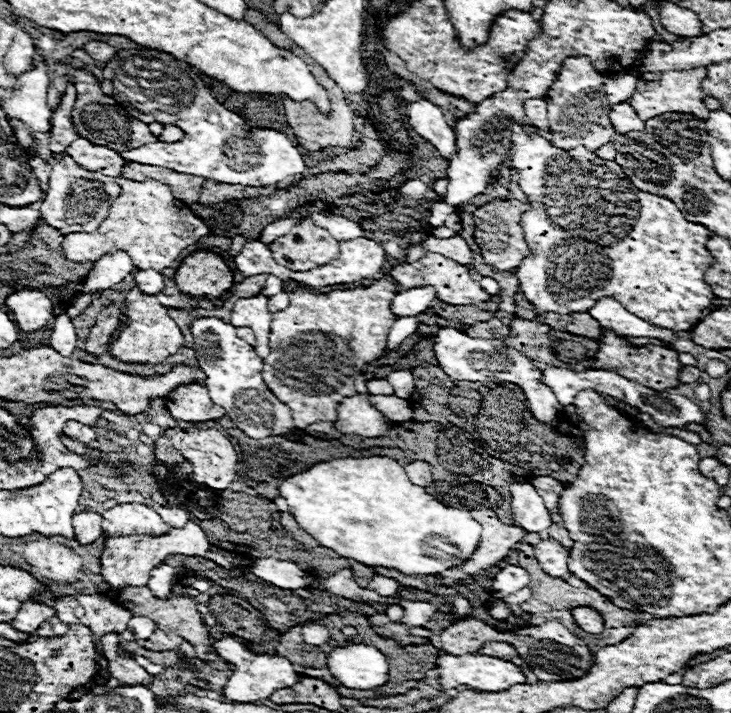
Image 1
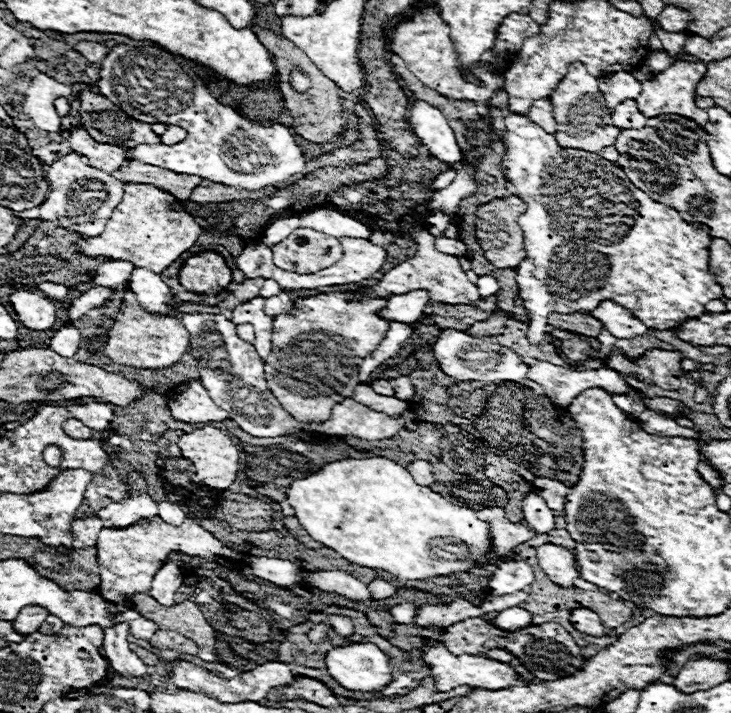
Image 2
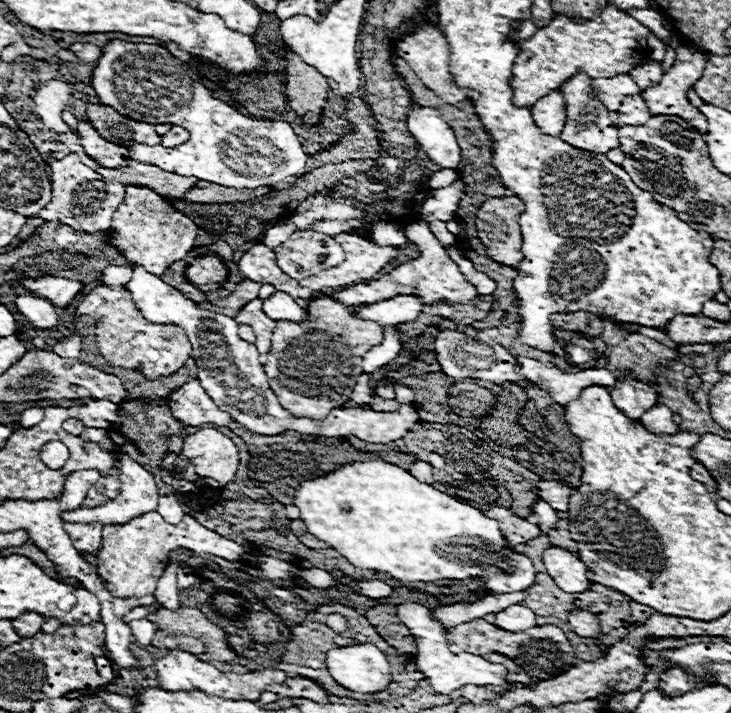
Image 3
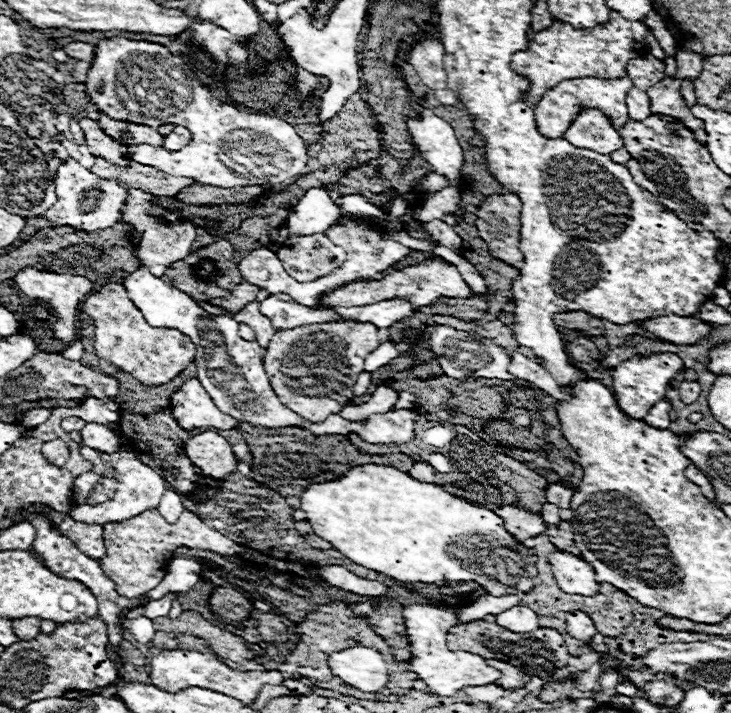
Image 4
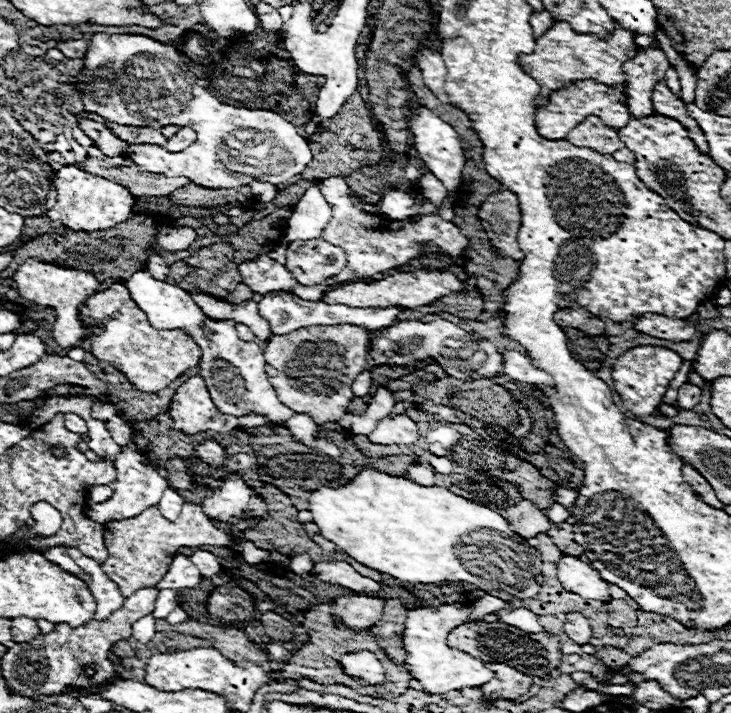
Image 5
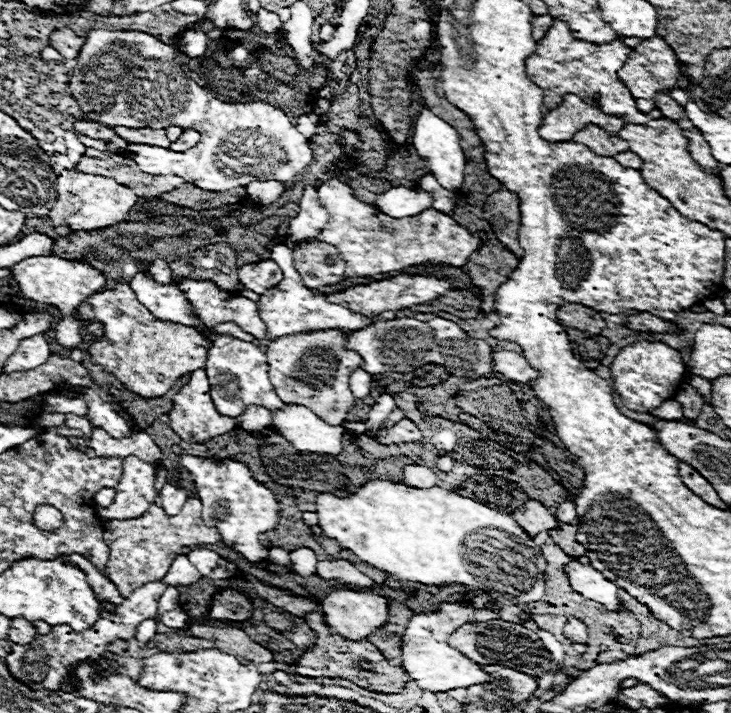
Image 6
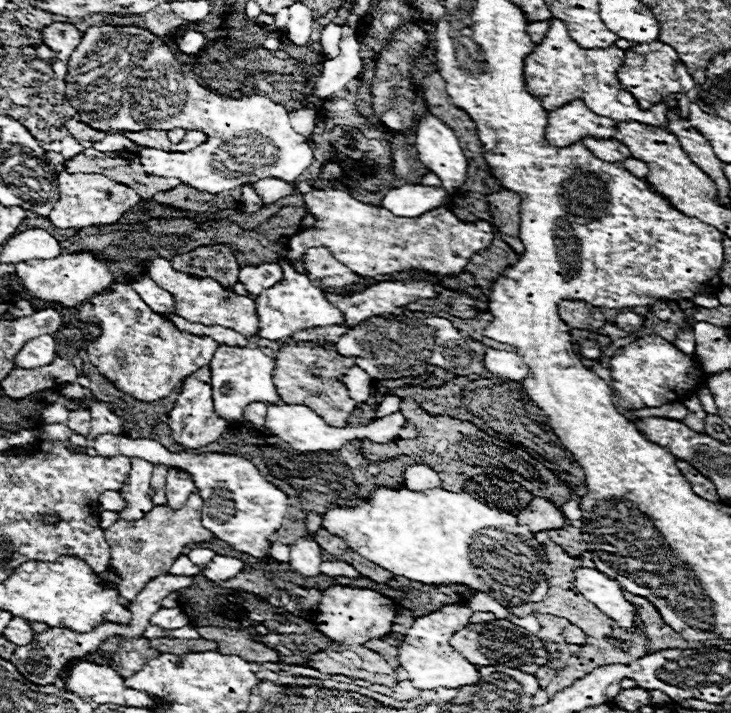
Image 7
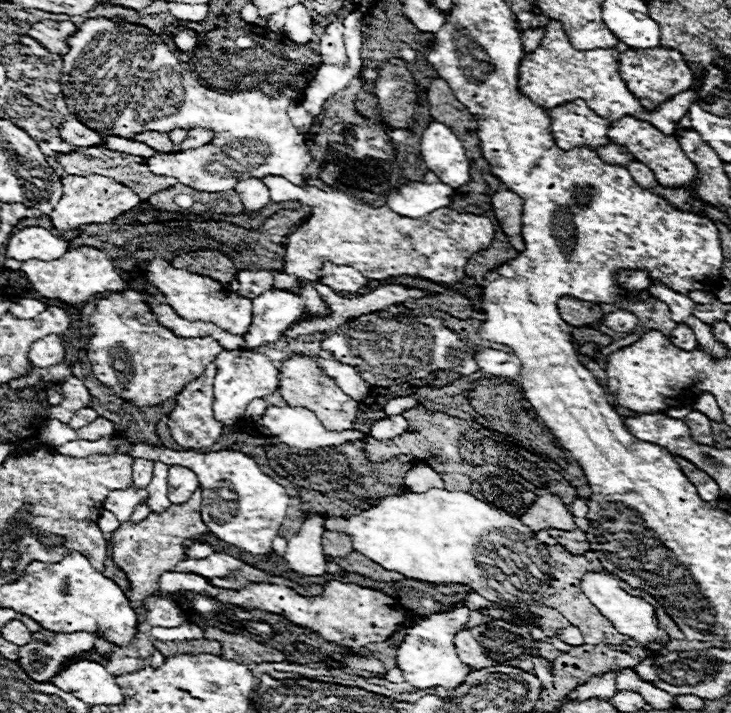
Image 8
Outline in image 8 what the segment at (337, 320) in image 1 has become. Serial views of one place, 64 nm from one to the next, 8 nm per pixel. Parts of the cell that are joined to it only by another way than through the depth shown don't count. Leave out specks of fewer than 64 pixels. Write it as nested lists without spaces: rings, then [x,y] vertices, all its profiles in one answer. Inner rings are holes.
[[[300,356],[288,358],[280,370],[280,388],[282,388],[280,394],[286,404],[290,404],[294,408],[298,408],[298,406],[310,408],[318,416],[322,426],[326,426],[326,430],[342,432],[342,430],[354,428],[354,420],[358,414],[358,402],[352,400],[348,394],[344,394],[332,378],[318,372],[316,362],[312,358],[300,358]]]

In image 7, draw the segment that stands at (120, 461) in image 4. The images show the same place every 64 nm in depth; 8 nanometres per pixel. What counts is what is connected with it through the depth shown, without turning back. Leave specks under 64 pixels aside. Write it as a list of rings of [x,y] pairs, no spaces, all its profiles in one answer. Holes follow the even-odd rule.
[[[138,458],[132,460],[130,476],[120,490],[122,496],[128,500],[128,508],[120,514],[122,520],[140,520],[152,510],[152,500],[150,500],[150,478],[152,478],[152,468],[154,464]]]

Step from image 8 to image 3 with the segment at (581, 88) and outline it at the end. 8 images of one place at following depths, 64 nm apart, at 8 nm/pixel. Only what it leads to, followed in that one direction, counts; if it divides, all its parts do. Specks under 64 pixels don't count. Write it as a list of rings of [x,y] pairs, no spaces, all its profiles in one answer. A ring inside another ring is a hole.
[[[612,4],[604,8],[600,18],[594,18],[590,22],[574,22],[566,16],[554,16],[554,20],[546,28],[540,28],[532,38],[522,42],[522,50],[514,58],[514,66],[512,66],[512,72],[514,72],[514,80],[512,80],[514,104],[522,104],[528,108],[534,106],[536,100],[546,96],[548,90],[558,88],[564,80],[578,74],[580,70],[584,70],[590,78],[612,78],[612,76],[630,72],[630,68],[638,60],[646,60],[648,52],[638,52],[638,50],[642,50],[646,46],[648,36],[650,36],[650,30],[644,24],[640,24],[638,20],[628,16],[626,12],[614,8]]]

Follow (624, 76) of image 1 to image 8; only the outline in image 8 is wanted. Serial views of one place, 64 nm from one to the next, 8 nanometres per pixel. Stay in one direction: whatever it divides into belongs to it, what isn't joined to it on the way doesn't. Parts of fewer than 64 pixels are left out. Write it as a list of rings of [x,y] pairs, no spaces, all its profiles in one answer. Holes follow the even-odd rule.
[[[570,100],[562,106],[556,106],[550,110],[550,120],[552,120],[552,128],[554,128],[554,138],[558,138],[558,146],[560,148],[598,148],[598,146],[606,146],[610,140],[606,140],[606,128],[610,126],[610,122],[606,118],[600,118],[596,112],[592,112],[584,100]]]

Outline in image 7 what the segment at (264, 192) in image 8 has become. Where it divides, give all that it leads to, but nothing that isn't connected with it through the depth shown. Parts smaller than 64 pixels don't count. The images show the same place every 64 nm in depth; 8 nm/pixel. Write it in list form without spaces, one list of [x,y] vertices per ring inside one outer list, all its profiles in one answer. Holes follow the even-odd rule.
[[[252,184],[242,186],[242,210],[244,212],[258,212],[264,206],[264,200],[256,194]]]

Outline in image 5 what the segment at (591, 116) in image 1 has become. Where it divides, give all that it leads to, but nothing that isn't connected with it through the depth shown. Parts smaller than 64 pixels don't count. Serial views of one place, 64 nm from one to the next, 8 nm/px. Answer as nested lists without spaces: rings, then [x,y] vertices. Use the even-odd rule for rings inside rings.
[[[594,116],[578,124],[578,128],[574,128],[574,132],[566,136],[566,140],[570,140],[572,144],[578,144],[580,148],[594,148],[596,152],[602,152],[602,154],[612,154],[626,146],[618,138],[618,132],[614,132],[612,128],[606,128],[606,124],[602,124]]]

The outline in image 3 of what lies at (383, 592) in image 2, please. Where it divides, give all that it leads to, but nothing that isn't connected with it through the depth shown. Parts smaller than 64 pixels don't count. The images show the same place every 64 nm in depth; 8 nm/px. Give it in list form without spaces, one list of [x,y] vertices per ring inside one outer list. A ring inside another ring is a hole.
[[[354,580],[351,585],[359,594],[368,598],[388,598],[392,594],[392,588],[382,580]]]

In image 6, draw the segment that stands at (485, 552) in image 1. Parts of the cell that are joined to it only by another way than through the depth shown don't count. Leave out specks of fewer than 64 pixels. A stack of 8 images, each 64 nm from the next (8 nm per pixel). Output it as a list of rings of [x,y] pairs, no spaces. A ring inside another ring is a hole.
[[[528,500],[526,504],[522,504],[514,514],[514,520],[534,538],[538,532],[544,530],[554,530],[560,526],[560,522],[556,520],[554,514],[550,514],[548,506],[544,506],[538,500]]]

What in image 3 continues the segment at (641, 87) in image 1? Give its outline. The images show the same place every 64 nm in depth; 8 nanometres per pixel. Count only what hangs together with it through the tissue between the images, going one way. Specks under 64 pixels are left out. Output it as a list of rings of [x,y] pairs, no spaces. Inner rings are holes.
[[[680,46],[676,48],[676,62],[672,66],[670,72],[664,72],[660,84],[654,84],[650,88],[646,88],[642,92],[642,98],[646,100],[648,108],[650,108],[650,114],[656,116],[656,114],[670,114],[670,116],[680,116],[684,118],[690,126],[694,126],[702,136],[706,134],[706,118],[688,102],[686,98],[686,90],[692,88],[698,80],[698,76],[702,76],[704,72],[704,64],[706,64],[706,56],[696,52],[694,48],[688,48],[688,46]]]

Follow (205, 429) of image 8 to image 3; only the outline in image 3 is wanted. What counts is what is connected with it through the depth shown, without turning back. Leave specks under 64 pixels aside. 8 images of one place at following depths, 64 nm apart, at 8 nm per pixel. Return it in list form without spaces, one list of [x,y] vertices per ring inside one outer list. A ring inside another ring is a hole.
[[[190,380],[182,384],[178,390],[174,390],[168,396],[168,406],[172,410],[172,416],[184,426],[228,426],[232,422],[230,414],[222,412],[212,402],[212,398],[204,392],[198,380]]]

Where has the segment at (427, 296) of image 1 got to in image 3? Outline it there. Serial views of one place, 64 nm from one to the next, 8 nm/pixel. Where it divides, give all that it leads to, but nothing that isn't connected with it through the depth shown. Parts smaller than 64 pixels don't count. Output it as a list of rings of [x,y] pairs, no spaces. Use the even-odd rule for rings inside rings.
[[[394,296],[390,300],[382,300],[378,304],[370,304],[362,308],[358,314],[364,320],[374,320],[380,326],[394,326],[402,322],[416,320],[422,312],[424,304],[416,296]]]

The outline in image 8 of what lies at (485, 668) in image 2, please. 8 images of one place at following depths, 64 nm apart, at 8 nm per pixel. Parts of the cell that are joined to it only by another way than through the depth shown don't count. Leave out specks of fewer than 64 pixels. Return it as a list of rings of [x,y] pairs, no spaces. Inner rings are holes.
[[[454,608],[452,612],[436,612],[428,620],[422,620],[414,624],[404,642],[396,650],[396,664],[404,674],[404,680],[410,682],[414,688],[434,688],[434,686],[444,686],[444,688],[456,688],[464,684],[466,676],[472,672],[466,664],[460,662],[456,656],[456,646],[454,646],[454,636],[464,628],[468,622],[470,610],[468,608]]]

